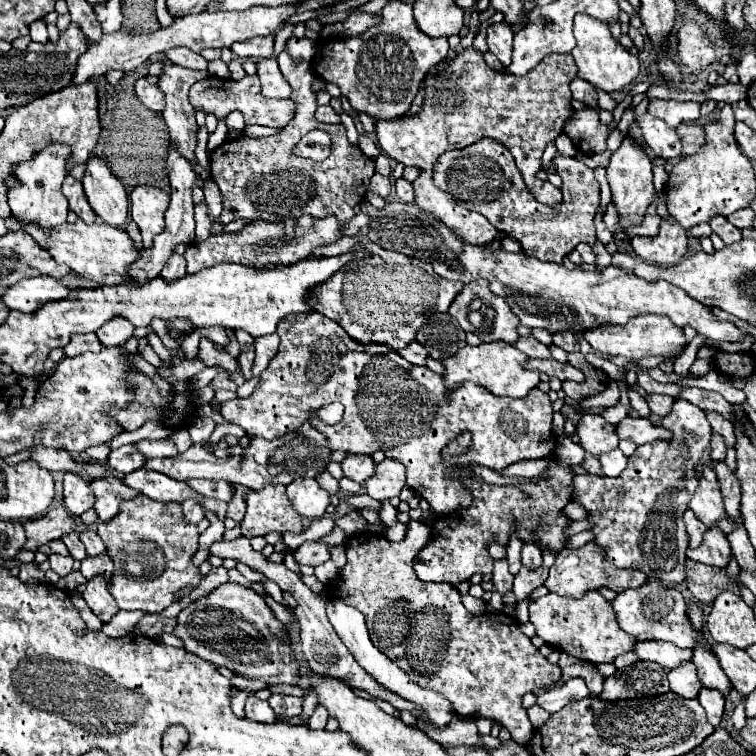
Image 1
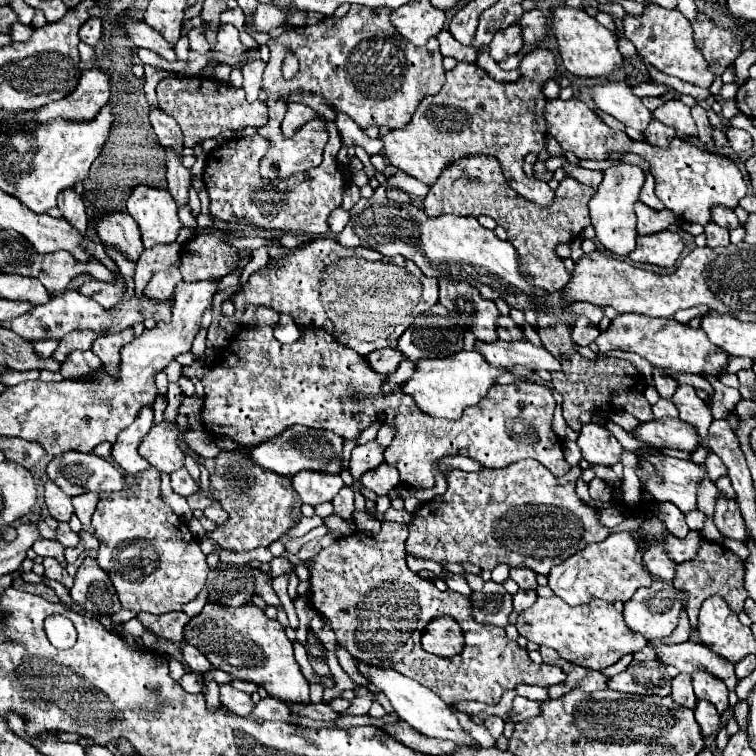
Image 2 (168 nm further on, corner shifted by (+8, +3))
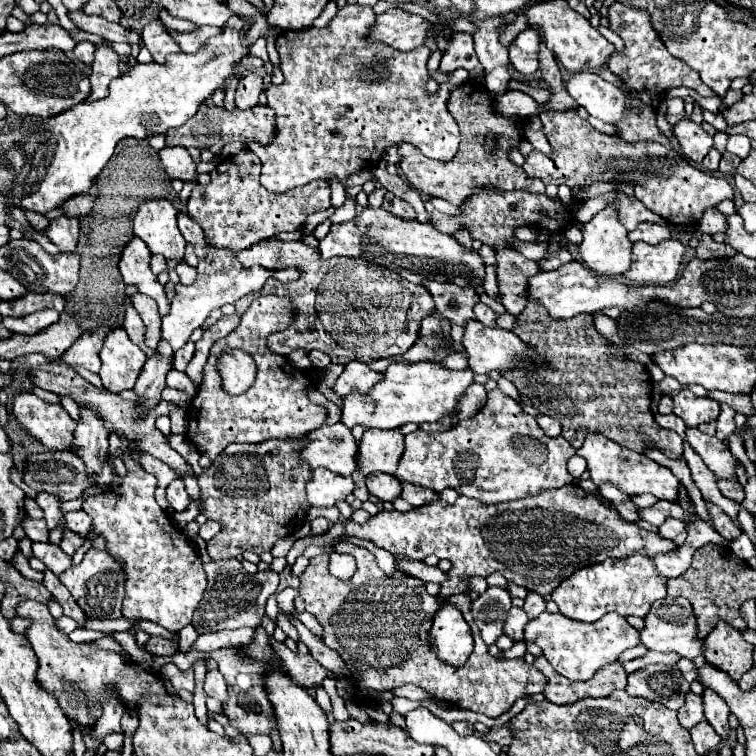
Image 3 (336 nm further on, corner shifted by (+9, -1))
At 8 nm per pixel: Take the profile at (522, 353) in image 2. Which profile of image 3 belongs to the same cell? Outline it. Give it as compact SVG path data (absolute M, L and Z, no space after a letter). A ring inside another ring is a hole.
M477 320L465 324L463 346L469 354L469 366L477 374L491 370L509 370L517 356L529 356L533 352L513 332L503 328L489 328Z

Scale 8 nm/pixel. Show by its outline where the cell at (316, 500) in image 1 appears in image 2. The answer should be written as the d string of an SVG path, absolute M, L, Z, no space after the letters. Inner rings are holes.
M298 472L292 476L292 488L298 494L302 504L318 506L322 502L332 500L338 490L344 486L338 474L324 474L324 472Z

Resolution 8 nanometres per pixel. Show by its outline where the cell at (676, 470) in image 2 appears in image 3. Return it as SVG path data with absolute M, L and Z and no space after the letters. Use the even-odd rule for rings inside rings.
M589 434L585 438L585 442L583 442L583 446L577 450L577 456L587 460L587 470L591 474L591 480L597 486L603 484L603 482L611 482L613 486L617 486L627 496L653 494L659 500L669 500L669 502L677 500L679 480L673 476L673 472L669 468L659 466L657 462L649 460L643 454L637 454L637 452L627 450L627 448L621 448L617 442L601 436L601 434Z

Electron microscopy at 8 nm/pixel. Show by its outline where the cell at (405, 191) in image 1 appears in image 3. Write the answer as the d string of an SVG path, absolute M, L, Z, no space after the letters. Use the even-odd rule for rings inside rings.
M387 192L387 194L385 194L383 208L385 208L387 212L391 212L393 216L399 216L399 218L407 218L407 220L415 220L415 218L417 218L415 210L413 210L405 200L397 198L397 196L395 196L395 194L391 194L391 192Z

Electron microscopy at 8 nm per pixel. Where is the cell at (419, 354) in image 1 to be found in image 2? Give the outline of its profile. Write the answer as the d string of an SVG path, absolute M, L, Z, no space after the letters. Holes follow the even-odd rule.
M396 348L374 350L374 352L370 352L366 358L368 358L370 366L372 366L376 372L380 372L380 374L392 374L392 372L396 372L398 364L404 360L404 358L402 358L402 352L398 352Z

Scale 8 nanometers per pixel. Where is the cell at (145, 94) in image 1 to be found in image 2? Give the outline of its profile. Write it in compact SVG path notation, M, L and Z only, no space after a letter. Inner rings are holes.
M150 106L150 122L158 136L158 142L164 148L174 148L182 156L184 144L182 144L182 132L180 132L180 126L176 124L176 120L172 116L168 116L166 112L162 112L160 106Z

